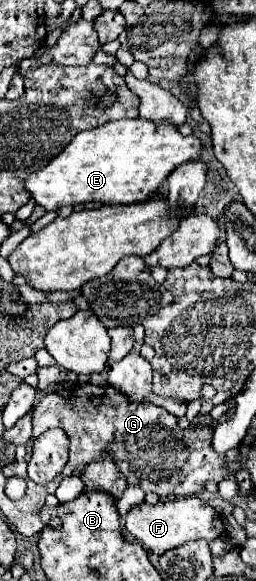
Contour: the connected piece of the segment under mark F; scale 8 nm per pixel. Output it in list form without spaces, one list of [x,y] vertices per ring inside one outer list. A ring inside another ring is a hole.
[[[184,497],[178,501],[166,501],[166,503],[158,503],[158,505],[140,503],[128,511],[126,529],[154,555],[162,555],[168,549],[180,547],[194,539],[204,539],[210,543],[218,537],[224,537],[222,517],[218,515],[218,511],[214,507],[210,507],[204,499],[198,499],[198,497]]]

